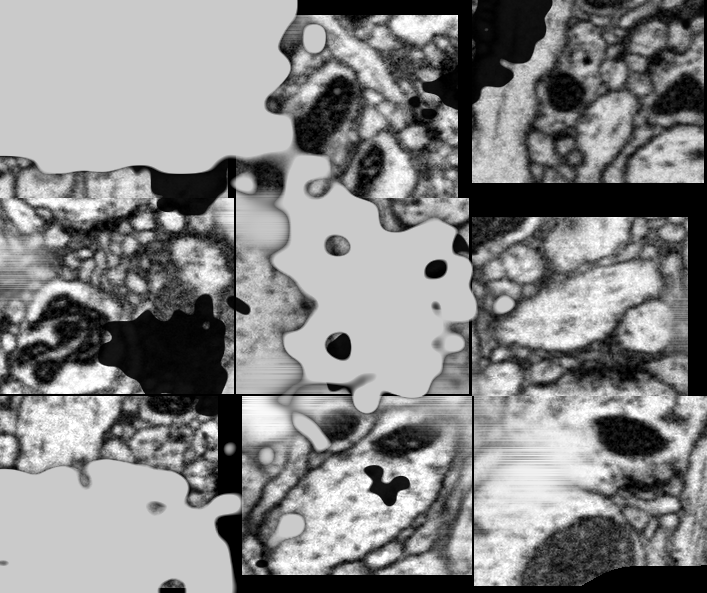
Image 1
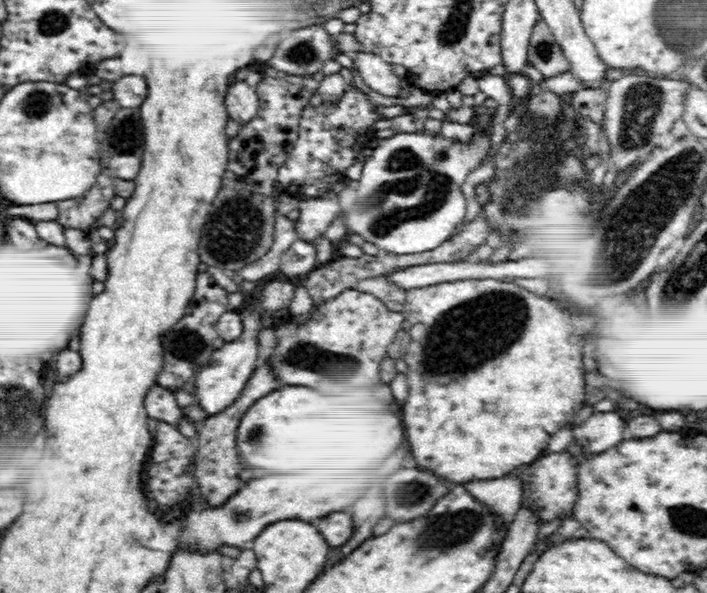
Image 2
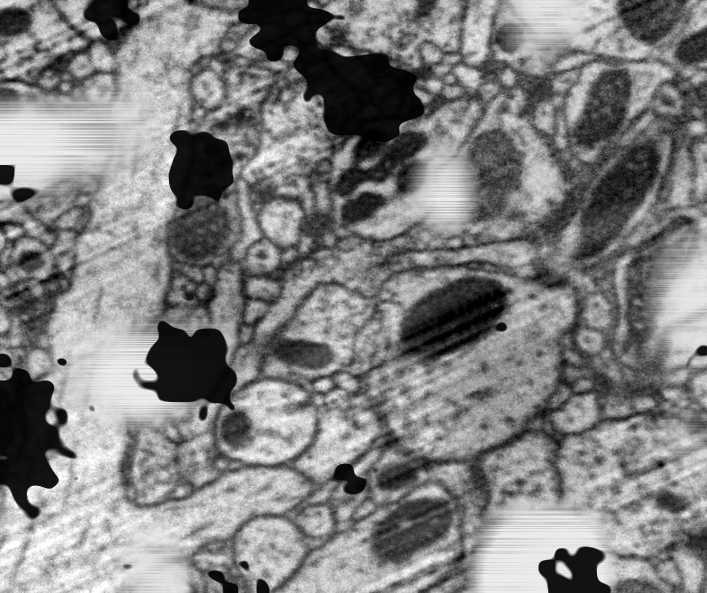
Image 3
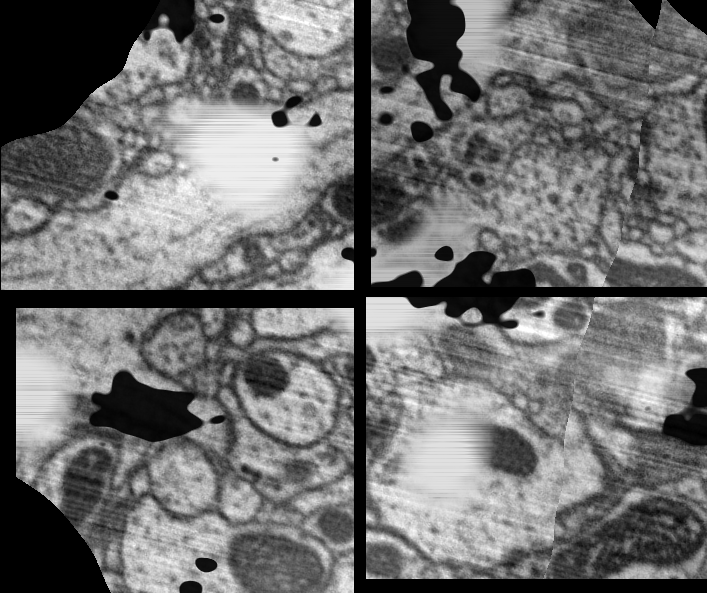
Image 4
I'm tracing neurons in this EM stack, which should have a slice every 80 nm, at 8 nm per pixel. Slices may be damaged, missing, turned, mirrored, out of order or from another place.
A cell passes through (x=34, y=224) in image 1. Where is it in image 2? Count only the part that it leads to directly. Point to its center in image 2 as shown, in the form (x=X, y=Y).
(x=377, y=73)

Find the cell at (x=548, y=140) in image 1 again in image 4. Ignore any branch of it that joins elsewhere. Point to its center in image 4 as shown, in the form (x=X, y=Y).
(x=212, y=317)

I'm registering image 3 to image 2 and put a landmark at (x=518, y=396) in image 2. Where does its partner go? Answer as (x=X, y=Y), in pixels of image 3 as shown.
(x=494, y=384)

